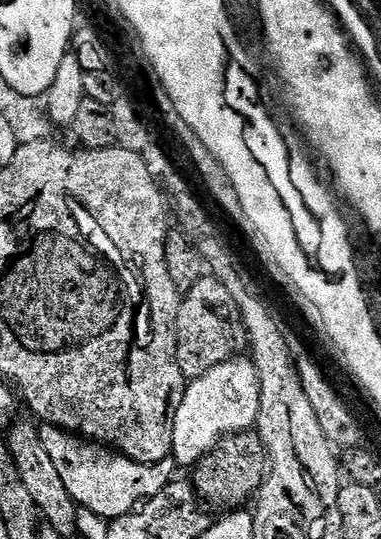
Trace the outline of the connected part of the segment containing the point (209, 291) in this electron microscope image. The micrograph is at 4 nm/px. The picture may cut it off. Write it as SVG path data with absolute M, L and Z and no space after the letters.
M206 275L194 287L190 287L184 294L176 320L176 358L178 367L182 367L182 375L185 379L201 377L206 371L218 367L222 363L233 360L237 355L245 352L243 342L236 343L236 329L238 333L238 317L235 312L223 313L214 306L204 306L204 297L212 305L228 305L230 298L226 287L221 281L211 275Z

